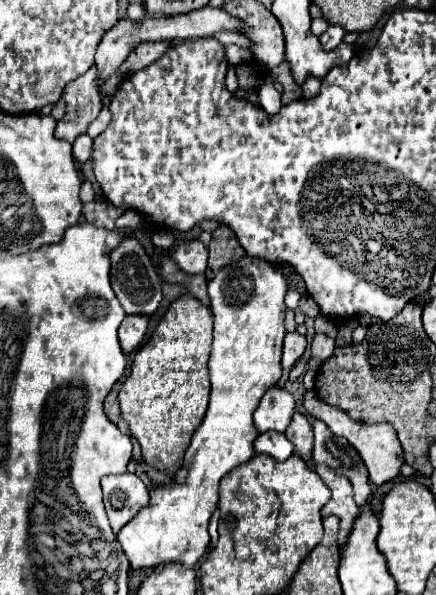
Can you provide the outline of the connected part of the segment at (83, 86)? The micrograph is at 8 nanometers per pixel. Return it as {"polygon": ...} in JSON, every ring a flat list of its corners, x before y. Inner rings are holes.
{"polygon":[[90,68,88,74,72,80,62,94,66,102,66,114,58,120,54,136,74,142,74,138,86,132,88,124,100,114,100,96,96,94,96,68]]}

